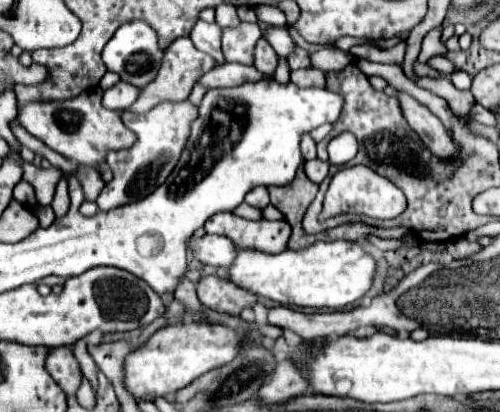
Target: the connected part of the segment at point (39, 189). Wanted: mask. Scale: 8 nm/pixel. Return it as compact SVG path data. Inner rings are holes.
M22 161L22 179L32 182L32 187L36 189L36 199L40 205L50 205L54 197L54 189L62 177L62 172L56 167L47 169L37 168L32 163Z

